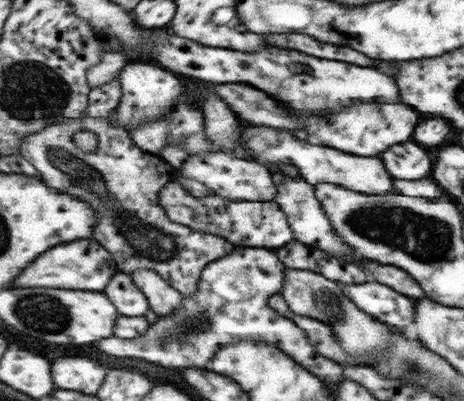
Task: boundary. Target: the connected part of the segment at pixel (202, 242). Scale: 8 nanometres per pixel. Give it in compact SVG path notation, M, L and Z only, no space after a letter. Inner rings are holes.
M69 118L43 128L42 132L25 137L20 153L38 170L41 178L55 189L88 201L98 211L97 226L93 237L113 254L115 261L125 273L138 269L156 271L164 283L169 283L183 296L193 296L198 290L201 271L209 262L227 257L234 250L233 244L221 236L193 231L191 226L173 223L160 203L160 195L167 183L177 177L177 169L159 154L151 154L140 148L131 133L119 125L113 125L107 118ZM87 130L99 136L99 147L95 151L83 151L75 142L77 132Z

